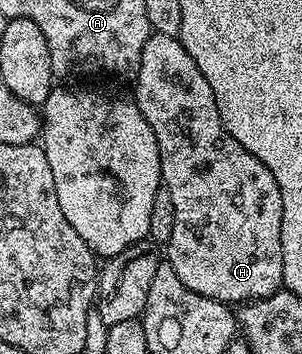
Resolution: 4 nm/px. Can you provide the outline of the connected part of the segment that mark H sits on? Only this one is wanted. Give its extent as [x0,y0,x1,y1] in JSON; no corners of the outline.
[133,33,283,305]

